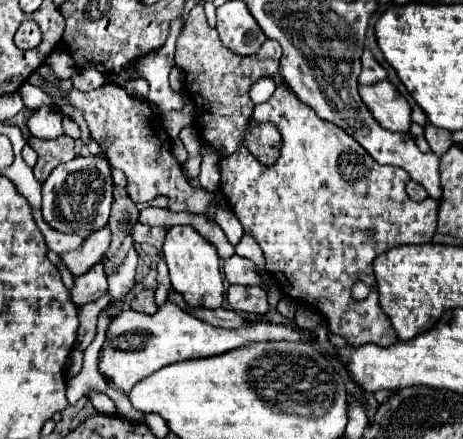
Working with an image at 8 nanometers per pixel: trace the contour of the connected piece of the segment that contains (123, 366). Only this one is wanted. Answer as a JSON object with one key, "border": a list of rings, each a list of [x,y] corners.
{"border":[[[165,302],[153,316],[139,314],[135,310],[123,310],[107,328],[107,340],[99,352],[99,370],[111,380],[121,392],[129,392],[137,382],[145,380],[153,372],[181,362],[211,358],[223,352],[229,352],[239,346],[251,346],[259,342],[293,342],[305,346],[319,346],[309,330],[291,326],[291,324],[273,324],[273,322],[251,322],[245,320],[239,328],[227,330],[205,324],[191,314],[183,312],[171,302]]]}

